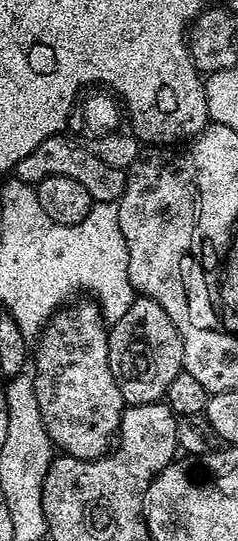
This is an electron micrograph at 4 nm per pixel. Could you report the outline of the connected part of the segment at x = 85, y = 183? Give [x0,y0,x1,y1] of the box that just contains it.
[16,135,126,203]

